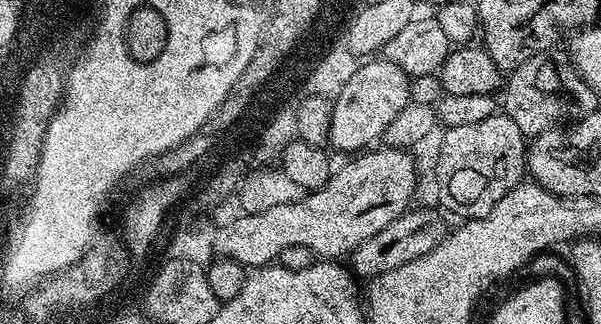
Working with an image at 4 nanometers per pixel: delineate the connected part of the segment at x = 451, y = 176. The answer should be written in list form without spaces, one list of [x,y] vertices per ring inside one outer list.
[[[503,112],[486,116],[486,120],[481,120],[478,124],[447,127],[443,133],[440,155],[436,158],[439,205],[449,215],[457,214],[460,220],[486,216],[494,208],[494,204],[498,204],[498,200],[502,200],[506,192],[520,185],[525,177],[526,135]]]

